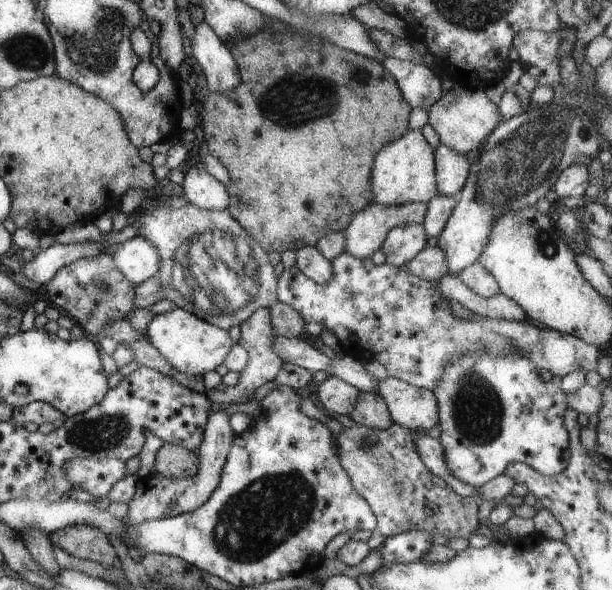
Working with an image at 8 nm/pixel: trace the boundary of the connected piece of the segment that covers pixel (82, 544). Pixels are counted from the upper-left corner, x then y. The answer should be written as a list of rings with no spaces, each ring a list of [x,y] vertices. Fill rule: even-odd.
[[[73,525],[50,534],[50,541],[57,543],[71,556],[98,562],[106,567],[121,567],[121,560],[110,540],[94,526]]]

